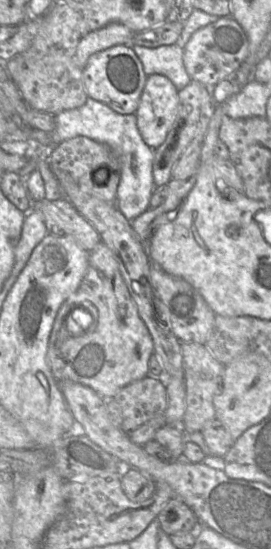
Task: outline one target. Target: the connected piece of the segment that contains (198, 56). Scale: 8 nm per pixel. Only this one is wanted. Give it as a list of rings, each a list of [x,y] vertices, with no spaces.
[[[231,16],[220,17],[192,34],[183,48],[183,63],[192,80],[212,88],[240,67],[248,57],[248,47],[247,35],[239,23]]]

